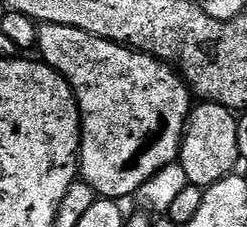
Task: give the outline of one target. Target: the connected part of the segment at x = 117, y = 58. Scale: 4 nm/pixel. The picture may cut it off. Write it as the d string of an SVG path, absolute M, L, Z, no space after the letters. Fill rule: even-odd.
M58 24L38 27L36 51L41 52L40 59L44 63L68 82L77 99L77 108L81 112L79 176L95 189L98 197L118 202L124 201L124 196L136 197L159 170L178 163L181 139L185 137L185 123L191 111L191 93L188 84L170 65L145 52L134 52L122 44L113 44L83 30Z

